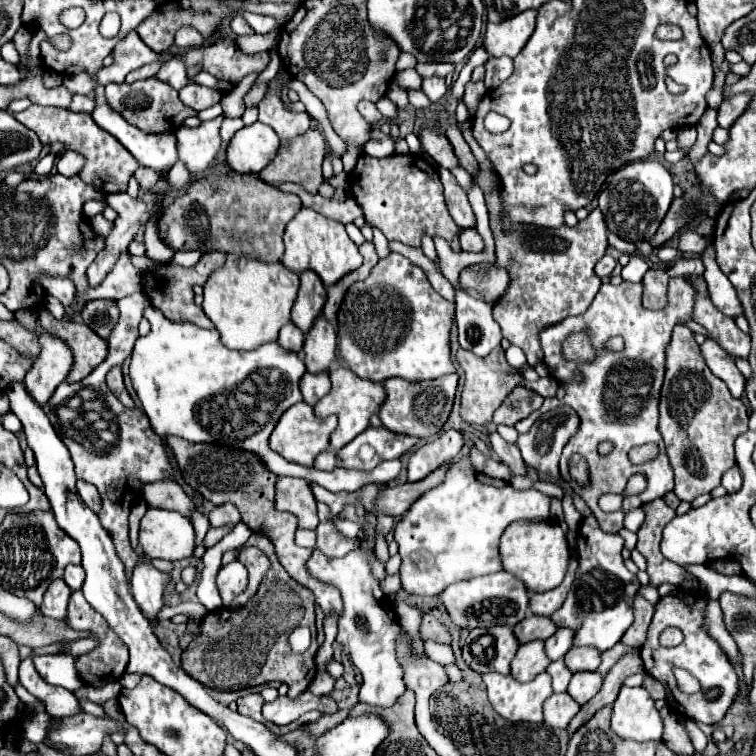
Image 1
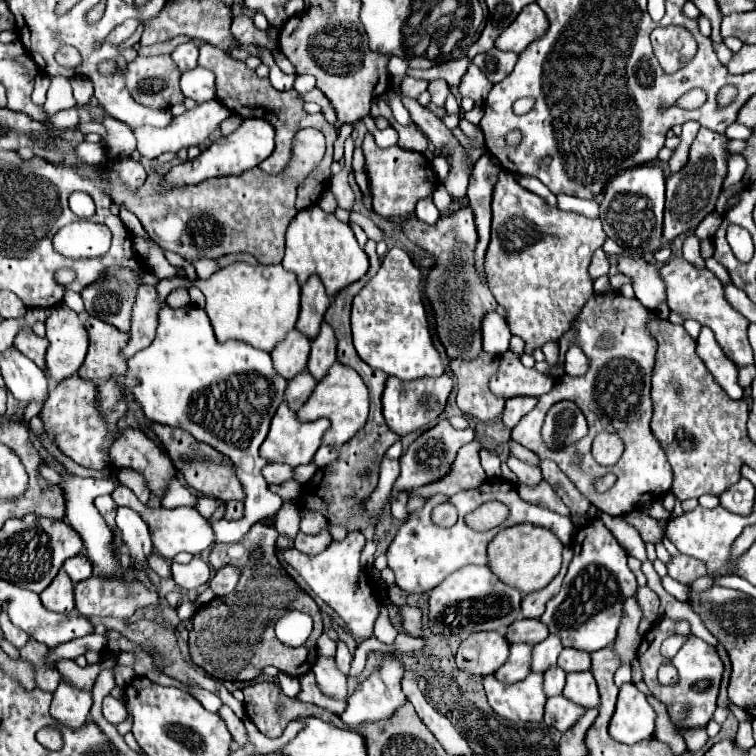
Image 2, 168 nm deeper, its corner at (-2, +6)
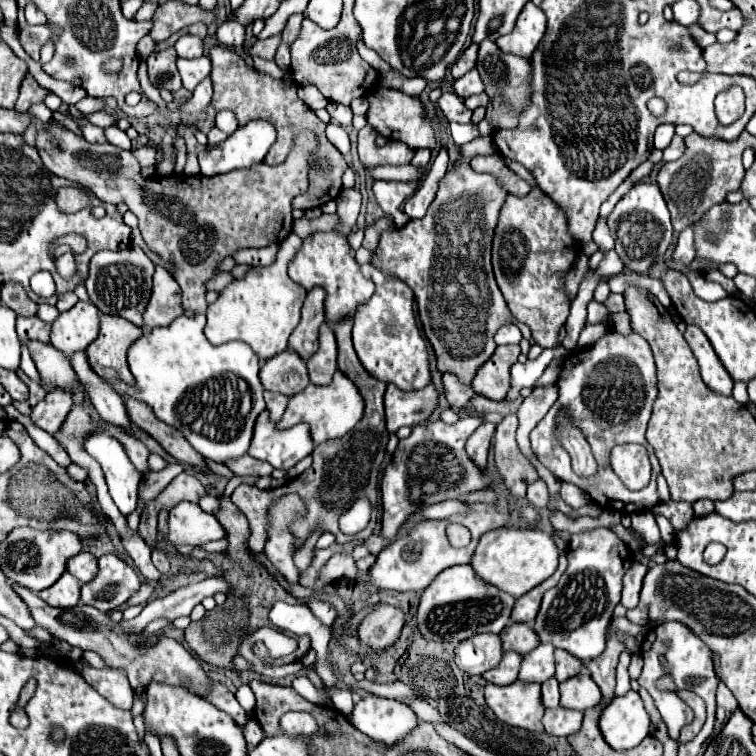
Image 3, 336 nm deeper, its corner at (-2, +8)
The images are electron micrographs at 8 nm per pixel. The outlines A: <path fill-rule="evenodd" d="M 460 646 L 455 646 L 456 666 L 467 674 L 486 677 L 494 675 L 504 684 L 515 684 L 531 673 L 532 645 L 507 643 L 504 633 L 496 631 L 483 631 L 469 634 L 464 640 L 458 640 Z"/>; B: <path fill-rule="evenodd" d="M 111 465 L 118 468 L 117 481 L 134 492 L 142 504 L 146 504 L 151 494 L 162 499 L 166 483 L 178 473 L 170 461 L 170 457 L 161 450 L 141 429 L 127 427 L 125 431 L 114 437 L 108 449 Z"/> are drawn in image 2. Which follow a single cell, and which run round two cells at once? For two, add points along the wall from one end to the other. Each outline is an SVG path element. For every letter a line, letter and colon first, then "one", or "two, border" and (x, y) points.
A: two, border (511, 644), (508, 649), (507, 658), (492, 674)
B: two, border (118, 469), (123, 466), (136, 469), (143, 476), (151, 493)

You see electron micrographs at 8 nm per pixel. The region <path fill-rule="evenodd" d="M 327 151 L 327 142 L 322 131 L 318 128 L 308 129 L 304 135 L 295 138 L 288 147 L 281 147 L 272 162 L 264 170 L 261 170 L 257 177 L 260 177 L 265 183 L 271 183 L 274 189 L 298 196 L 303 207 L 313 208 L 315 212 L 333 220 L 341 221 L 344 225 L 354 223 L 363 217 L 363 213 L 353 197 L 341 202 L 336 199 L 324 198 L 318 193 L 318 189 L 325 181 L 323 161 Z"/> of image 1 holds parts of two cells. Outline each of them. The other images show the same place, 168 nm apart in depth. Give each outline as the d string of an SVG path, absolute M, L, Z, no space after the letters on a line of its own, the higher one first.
M318 128L308 129L308 131L304 132L304 135L295 138L288 147L281 147L272 162L264 170L261 170L257 177L260 177L265 183L271 184L295 182L302 185L310 194L317 194L321 184L325 181L323 161L327 151L327 142L322 131Z
M295 182L273 183L272 185L274 189L298 196L303 207L313 208L315 212L333 220L341 221L344 225L354 223L363 217L360 206L353 197L341 202L336 199L324 198L319 193L310 194L302 185Z

